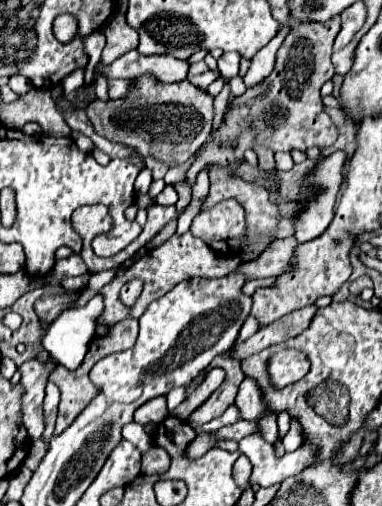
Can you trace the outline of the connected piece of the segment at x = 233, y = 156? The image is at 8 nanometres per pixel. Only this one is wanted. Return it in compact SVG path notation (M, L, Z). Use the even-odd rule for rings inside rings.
M339 16L331 18L325 24L321 22L297 24L281 44L277 52L277 64L271 76L263 84L249 88L241 98L233 100L221 128L213 134L213 140L207 144L207 148L199 154L199 158L187 172L187 182L193 186L197 174L203 168L209 170L211 190L203 204L203 210L207 206L221 202L223 198L235 198L245 206L249 242L247 248L239 254L241 260L255 260L269 246L269 240L277 226L275 222L279 222L279 209L270 203L269 194L263 187L245 182L243 178L235 176L233 170L243 160L243 152L255 142L269 146L273 152L289 152L293 148L305 152L311 146L325 148L337 140L339 134L337 126L327 116L319 90L327 80L333 78L331 48L335 36L339 34L339 28L341 28ZM307 60L313 64L309 80L307 80Z

